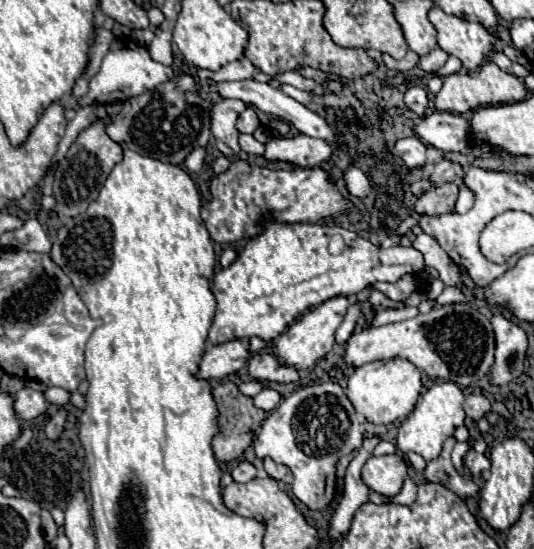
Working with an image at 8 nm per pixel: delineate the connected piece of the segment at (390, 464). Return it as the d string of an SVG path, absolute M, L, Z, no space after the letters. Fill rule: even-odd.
M399 455L369 457L363 465L363 483L385 497L395 497L401 491L403 479L407 475L407 463Z

